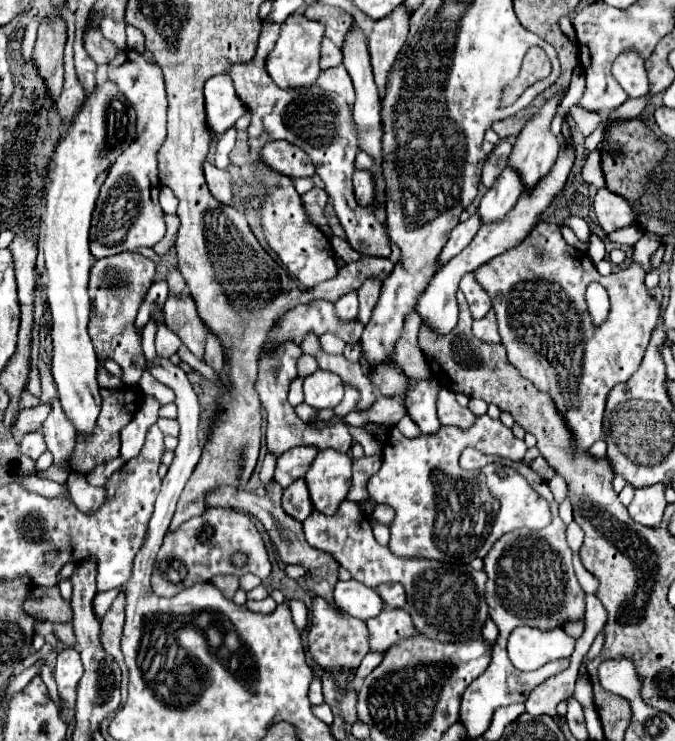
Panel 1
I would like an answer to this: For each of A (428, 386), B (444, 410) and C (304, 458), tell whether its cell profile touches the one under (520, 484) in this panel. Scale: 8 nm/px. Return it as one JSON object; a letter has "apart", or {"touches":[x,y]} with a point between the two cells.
{"A":{"touches":[431,433]},"B":{"touches":[460,427]},"C":"apart"}

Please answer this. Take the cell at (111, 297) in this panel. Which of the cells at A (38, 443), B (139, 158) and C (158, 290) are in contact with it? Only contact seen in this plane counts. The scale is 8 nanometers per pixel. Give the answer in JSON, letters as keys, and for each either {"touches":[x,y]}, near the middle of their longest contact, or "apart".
{"A":"apart","B":{"touches":[117,253]},"C":{"touches":[141,304]}}

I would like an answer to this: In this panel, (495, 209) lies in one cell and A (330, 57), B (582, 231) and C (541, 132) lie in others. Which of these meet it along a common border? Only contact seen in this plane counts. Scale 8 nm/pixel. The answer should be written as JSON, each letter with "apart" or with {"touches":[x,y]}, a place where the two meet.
{"A":"apart","B":"apart","C":{"touches":[518,174]}}

